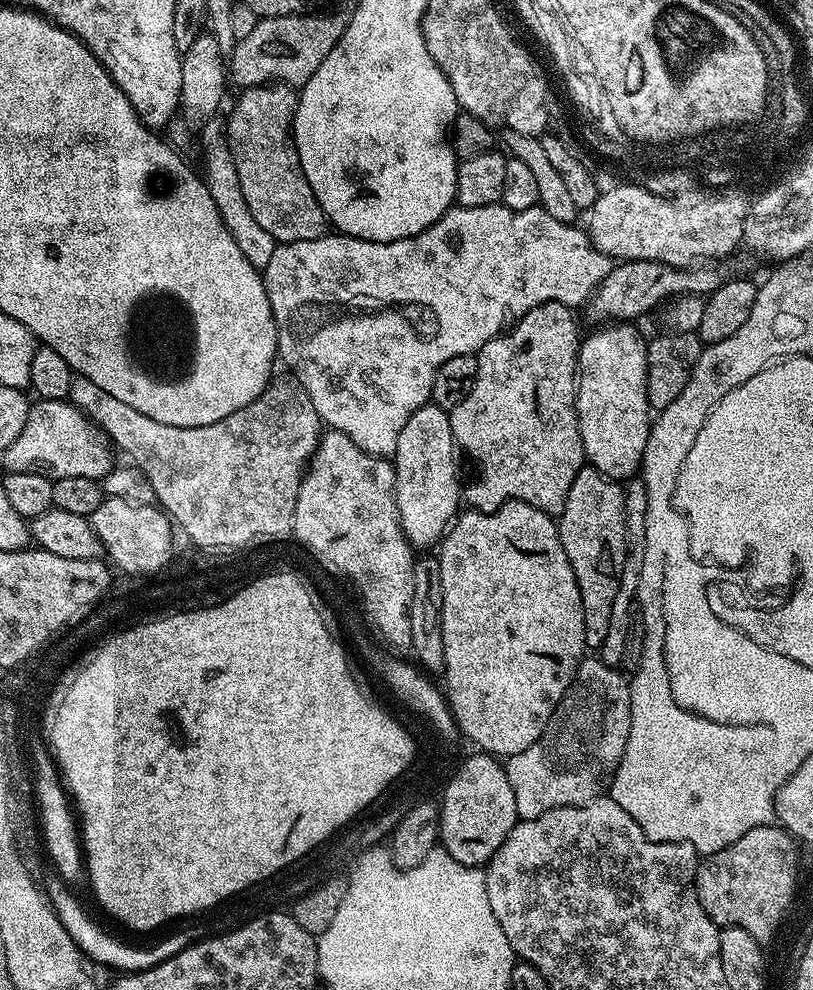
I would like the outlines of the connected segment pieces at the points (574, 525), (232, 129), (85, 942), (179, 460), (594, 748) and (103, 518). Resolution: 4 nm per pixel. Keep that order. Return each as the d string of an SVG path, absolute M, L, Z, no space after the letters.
M594 467L580 468L570 486L570 494L566 494L566 506L559 514L558 527L566 558L570 558L578 582L578 594L582 594L584 643L589 649L599 650L610 631L610 614L614 611L614 598L628 553L623 487Z
M273 82L245 88L239 93L232 113L227 113L228 145L238 170L238 182L250 214L277 244L306 242L329 231L330 225L298 158L292 137L298 92L293 85Z
M52 872L44 881L44 890L56 912L63 928L71 934L72 940L81 953L89 960L96 961L104 966L116 968L118 972L139 972L142 969L152 968L156 964L177 956L182 949L187 948L192 942L192 937L186 932L178 932L164 939L152 948L136 948L130 946L102 930L85 912L77 898L70 892L69 883L58 873Z
M291 374L283 375L273 375L272 379L268 381L266 390L262 390L262 394L258 394L258 398L254 398L254 402L250 402L250 406L242 406L242 410L234 410L234 414L230 414L230 418L222 418L222 422L210 422L210 426L190 426L187 428L186 426L165 426L162 422L154 422L154 418L146 418L146 414L138 414L138 410L133 410L127 402L121 402L120 399L113 398L109 392L102 390L102 386L90 382L90 378L85 376L73 375L68 400L75 404L117 449L120 447L132 459L129 461L139 468L141 474L150 482L155 503L168 513L179 531L181 528L196 543L193 545L197 549L244 550L257 542L264 542L266 538L278 540L287 537L290 530L292 499L298 496L298 486L301 485L304 469L307 468L308 461L316 452L318 445L320 445L322 421L318 410L314 410L314 402L310 402L310 394L306 394L306 390L296 381L295 376Z
M585 658L576 667L576 677L572 680L572 685L568 687L568 693L560 699L560 704L556 707L556 712L550 718L550 722L544 728L544 733L534 742L534 746L526 746L522 754L514 754L507 757L506 767L510 786L514 786L514 802L516 803L516 815L520 820L533 820L542 814L546 814L555 808L565 808L575 804L588 804L601 795L600 792L609 787L612 783L612 775L618 770L622 762L622 754L626 750L626 742L630 738L630 684L626 679L625 673L619 667L602 662L599 658Z
M110 496L102 500L90 519L107 559L113 565L116 563L124 574L129 577L151 576L168 567L170 561L166 559L166 554L174 554L174 550L166 550L166 530L174 530L174 526L166 526L166 521L170 518L162 518L159 507L134 504L117 496Z

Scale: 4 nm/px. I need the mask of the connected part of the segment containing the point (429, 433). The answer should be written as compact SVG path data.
M431 402L410 414L410 422L398 434L394 457L396 505L404 536L417 549L439 545L461 507L462 480L456 477L456 452L458 445L452 436L450 415Z

